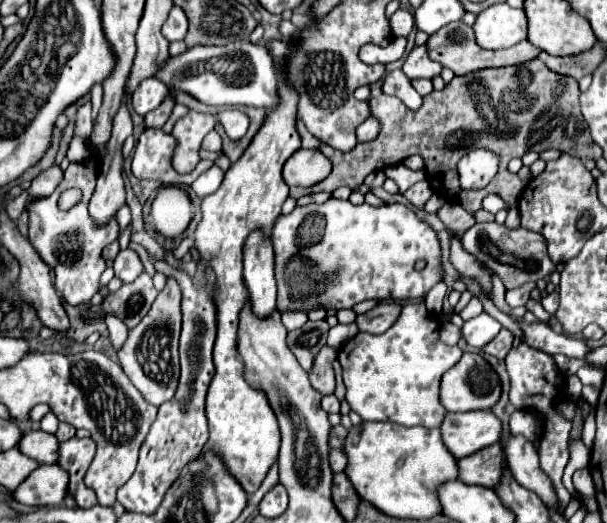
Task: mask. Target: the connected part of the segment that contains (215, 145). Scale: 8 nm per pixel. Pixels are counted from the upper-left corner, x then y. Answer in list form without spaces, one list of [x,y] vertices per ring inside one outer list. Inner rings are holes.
[[[213,130],[205,136],[203,140],[203,150],[209,150],[209,152],[219,152],[221,150],[221,136]]]

